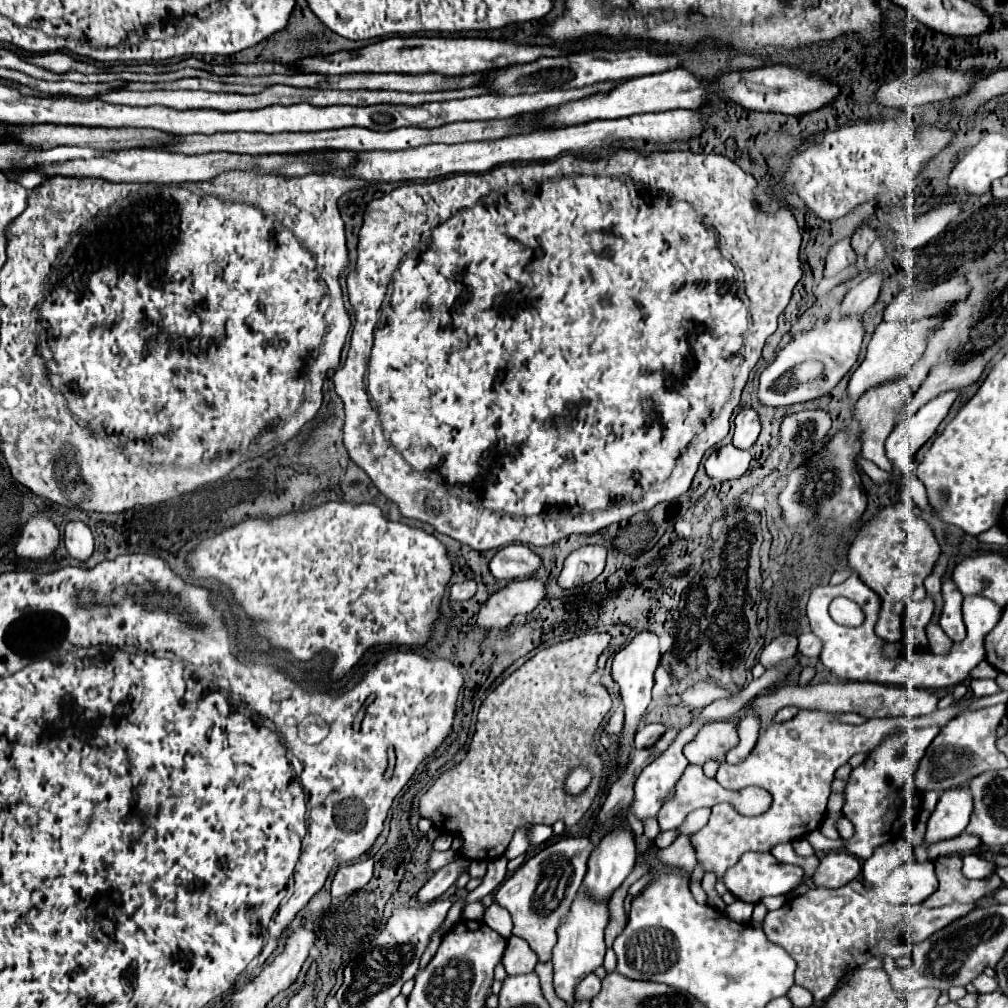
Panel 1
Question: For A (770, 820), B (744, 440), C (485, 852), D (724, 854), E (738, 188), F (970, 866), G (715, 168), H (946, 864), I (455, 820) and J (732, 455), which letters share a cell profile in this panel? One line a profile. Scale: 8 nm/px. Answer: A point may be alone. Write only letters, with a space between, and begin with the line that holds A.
A D
B
C I
E G
F
H
J

